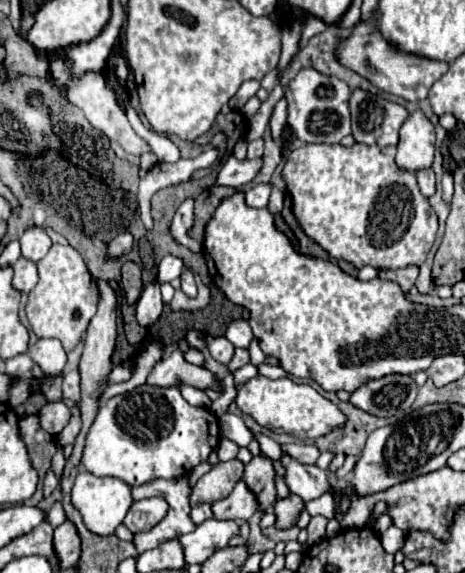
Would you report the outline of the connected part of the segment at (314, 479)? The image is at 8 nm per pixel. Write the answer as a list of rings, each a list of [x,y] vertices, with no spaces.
[[[282,453],[280,463],[286,469],[284,481],[288,489],[300,495],[304,501],[316,499],[328,491],[328,473],[326,471],[312,467],[312,465],[302,465],[296,459],[292,459],[288,453]]]

